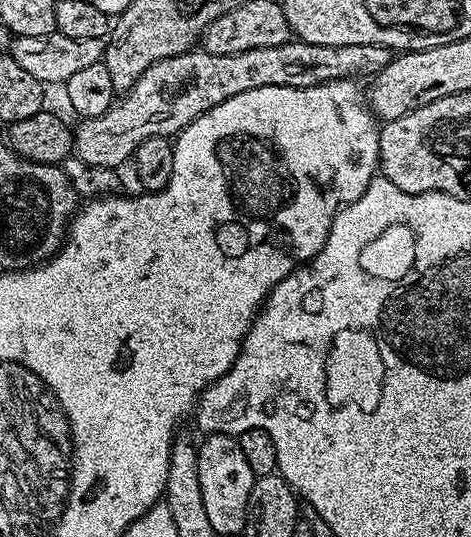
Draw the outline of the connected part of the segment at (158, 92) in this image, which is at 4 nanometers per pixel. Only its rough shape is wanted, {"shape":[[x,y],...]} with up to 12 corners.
{"shape":[[300,41],[167,57],[75,131],[92,167],[128,164],[264,87],[372,77],[383,45]]}

